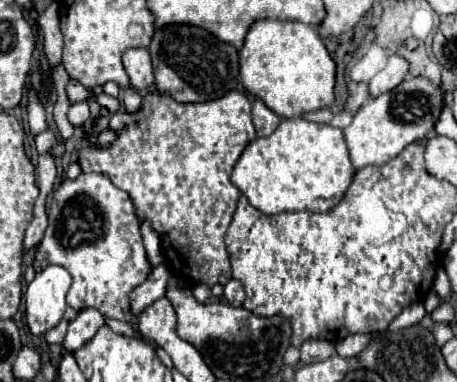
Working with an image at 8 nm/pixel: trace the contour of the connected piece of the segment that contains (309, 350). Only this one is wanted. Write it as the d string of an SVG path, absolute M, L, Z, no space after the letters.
M305 340L301 346L301 362L323 362L335 354L335 344L327 340Z

